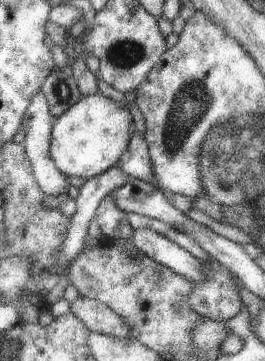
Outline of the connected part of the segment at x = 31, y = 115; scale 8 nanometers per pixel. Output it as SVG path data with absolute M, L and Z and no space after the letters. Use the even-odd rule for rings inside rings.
M43 92L38 93L31 107L27 110L26 119L22 125L26 136L23 142L24 148L26 149L28 160L31 162L32 168L34 169L37 183L45 192L45 195L55 198L61 198L61 196L75 196L75 190L69 186L69 180L65 178L65 175L57 169L51 155L52 129L56 119L52 116L50 109L51 106L45 94Z

